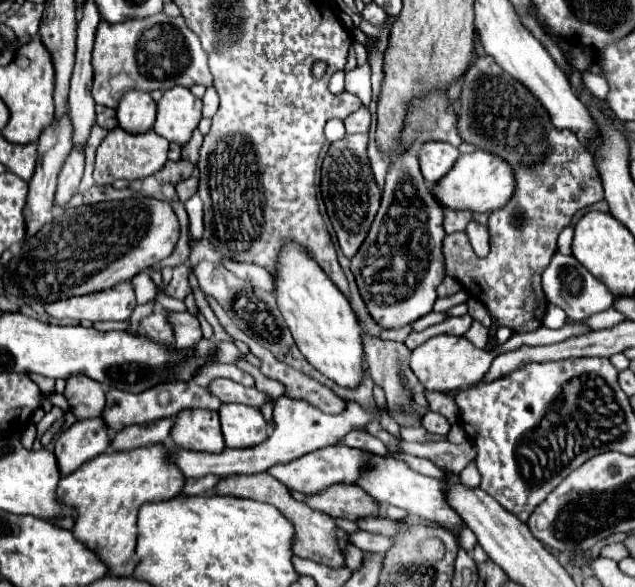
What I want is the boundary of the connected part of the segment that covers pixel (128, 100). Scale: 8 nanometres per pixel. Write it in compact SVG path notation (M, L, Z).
M130 91L120 99L118 123L128 133L146 133L156 119L156 103L146 91Z

